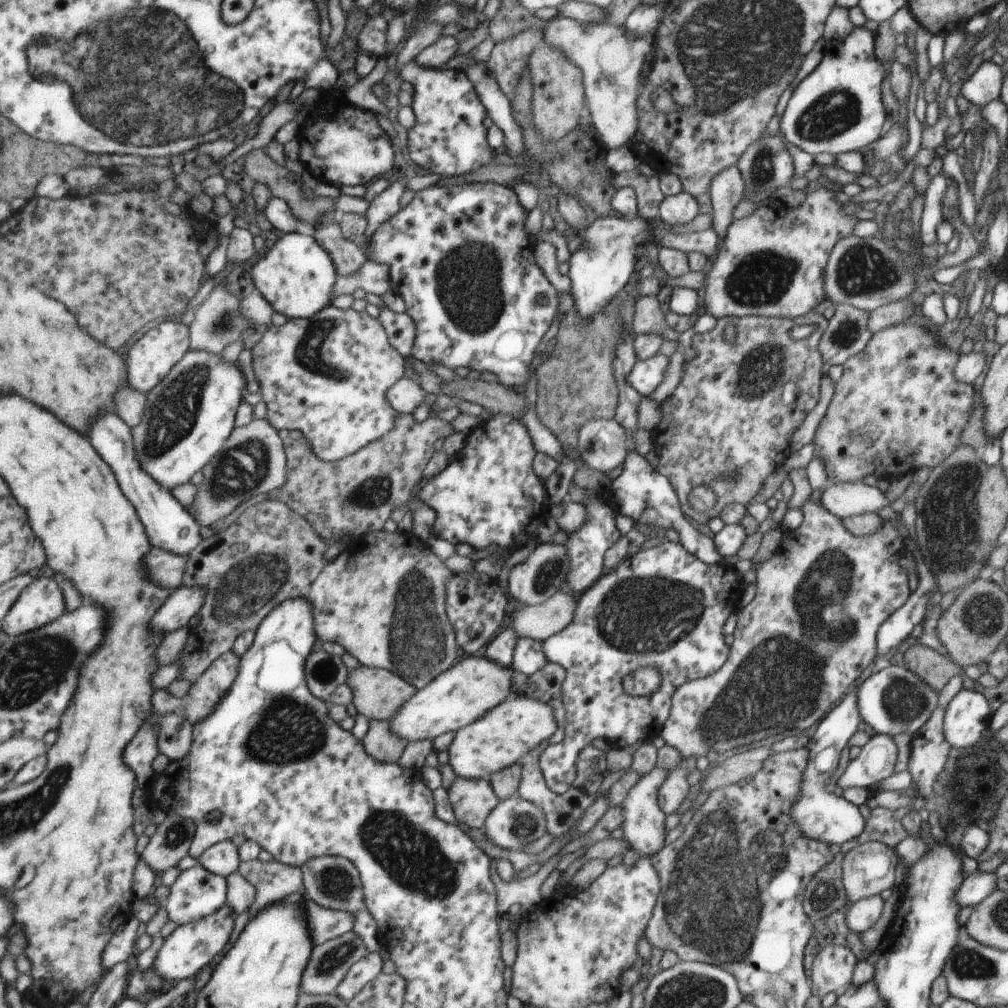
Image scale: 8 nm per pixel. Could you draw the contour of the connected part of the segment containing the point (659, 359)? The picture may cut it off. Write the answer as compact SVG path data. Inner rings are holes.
M658 352L652 358L636 362L628 377L629 383L641 395L649 397L662 382L669 360Z

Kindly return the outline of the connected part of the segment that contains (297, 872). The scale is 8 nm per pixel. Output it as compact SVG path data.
M242 861L242 874L257 886L256 902L249 908L249 922L262 909L288 897L307 894L305 874L302 867L287 865L282 861Z

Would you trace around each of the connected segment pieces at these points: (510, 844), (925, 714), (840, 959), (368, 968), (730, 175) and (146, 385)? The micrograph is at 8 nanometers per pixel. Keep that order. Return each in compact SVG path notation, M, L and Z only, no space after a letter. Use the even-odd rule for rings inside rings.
M518 794L499 801L483 831L499 847L510 850L524 848L548 834L544 811Z
M890 665L887 668L884 668L880 670L879 672L874 672L874 674L871 674L862 682L862 686L859 686L858 692L857 692L857 705L859 706L859 713L861 714L861 717L863 718L863 721L868 724L868 726L871 726L874 729L874 732L880 733L880 734L887 734L893 737L895 734L898 734L899 732L911 732L912 734L915 734L918 732L922 725L930 718L930 715L932 714L932 711L938 706L938 693L935 693L934 688L930 687L929 685L926 685L923 683L919 676L916 673L913 673L910 669L908 669L906 666L902 667L899 665Z
M828 945L816 955L813 961L813 967L810 974L811 983L813 984L813 993L821 999L827 994L844 995L849 987L852 986L852 974L854 966L857 964L854 953L842 945Z
M367 952L358 964L350 969L348 976L338 987L337 993L344 1001L351 1003L358 996L358 992L380 974L382 965L383 962L378 953Z
M734 165L719 172L711 180L710 196L713 205L713 225L717 234L717 254L721 250L722 239L725 239L726 231L736 222L733 218L733 210L742 200L745 192L745 182L740 169Z
M179 320L166 321L148 331L140 340L134 341L127 350L129 354L129 384L133 389L148 395L189 354L193 348L191 326Z

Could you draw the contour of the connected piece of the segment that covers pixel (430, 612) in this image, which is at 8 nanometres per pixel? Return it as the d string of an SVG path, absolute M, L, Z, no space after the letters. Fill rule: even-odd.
M371 532L355 538L310 588L308 598L315 604L317 636L321 642L340 643L360 664L386 669L419 689L452 667L460 654L456 630L446 609L446 586L453 578L449 562L438 557L413 532Z

